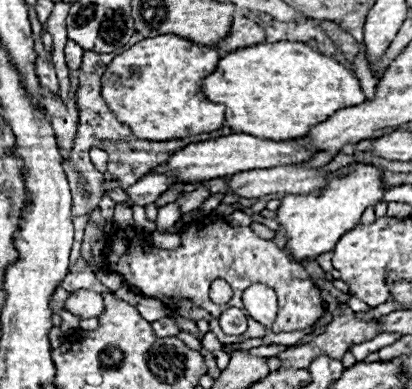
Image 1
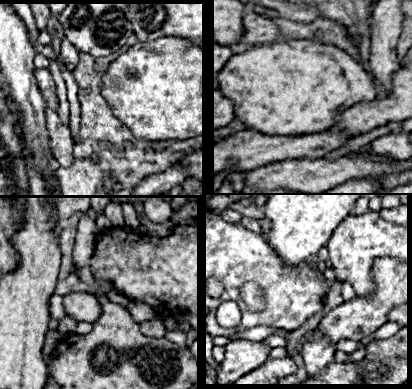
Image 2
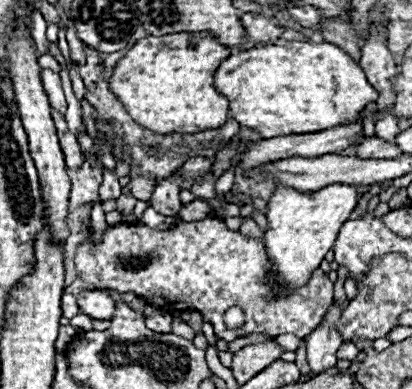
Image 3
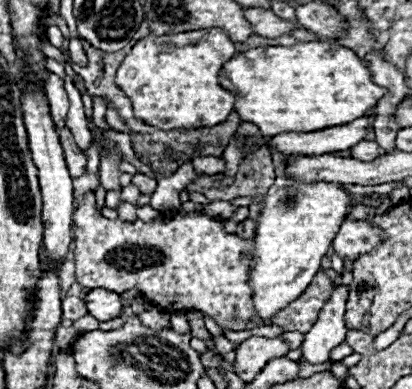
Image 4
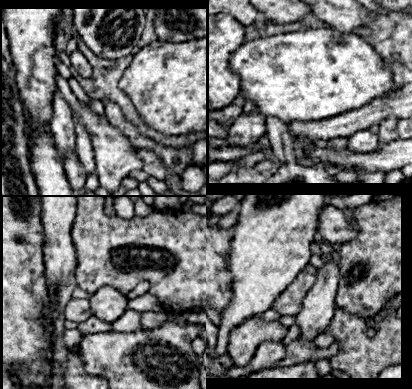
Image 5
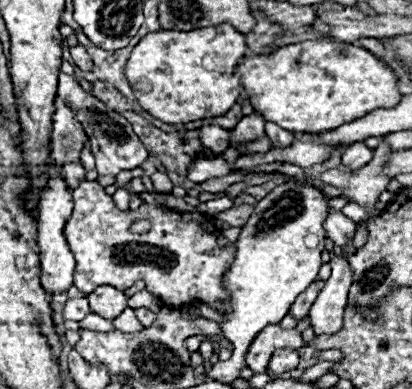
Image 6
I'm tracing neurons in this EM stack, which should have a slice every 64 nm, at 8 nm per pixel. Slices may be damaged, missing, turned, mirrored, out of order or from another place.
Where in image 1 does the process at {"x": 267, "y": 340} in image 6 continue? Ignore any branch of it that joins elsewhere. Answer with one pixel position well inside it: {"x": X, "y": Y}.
{"x": 243, "y": 371}

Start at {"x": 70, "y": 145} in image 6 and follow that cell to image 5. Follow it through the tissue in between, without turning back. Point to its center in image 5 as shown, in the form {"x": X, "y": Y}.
{"x": 62, "y": 127}

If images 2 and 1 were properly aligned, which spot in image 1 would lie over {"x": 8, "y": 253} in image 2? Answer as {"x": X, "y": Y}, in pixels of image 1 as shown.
{"x": 17, "y": 250}

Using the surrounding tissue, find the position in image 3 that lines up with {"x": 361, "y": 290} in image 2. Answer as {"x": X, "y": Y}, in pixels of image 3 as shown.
{"x": 367, "y": 296}

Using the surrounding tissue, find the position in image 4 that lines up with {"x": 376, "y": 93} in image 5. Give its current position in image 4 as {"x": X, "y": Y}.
{"x": 373, "y": 105}

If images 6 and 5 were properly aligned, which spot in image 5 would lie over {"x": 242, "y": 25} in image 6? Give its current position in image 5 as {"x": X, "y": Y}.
{"x": 245, "y": 13}

